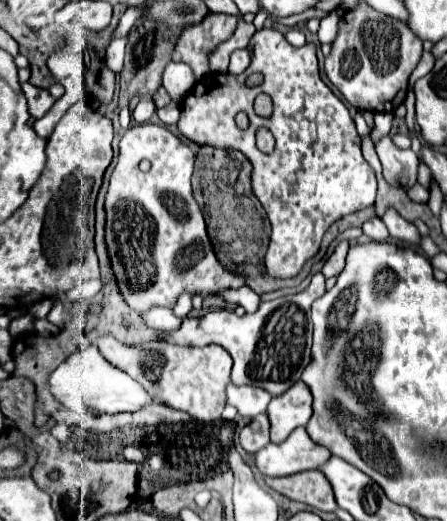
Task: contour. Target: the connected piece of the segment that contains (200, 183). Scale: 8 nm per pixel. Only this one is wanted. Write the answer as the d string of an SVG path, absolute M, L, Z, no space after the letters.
M201 145L195 159L193 193L205 215L207 231L209 231L213 249L217 251L217 259L221 261L221 265L225 265L227 261L227 269L243 273L247 277L247 285L261 295L267 291L299 285L309 275L313 264L305 263L302 271L290 279L273 279L267 275L265 253L269 245L271 225L263 205L253 195L251 169L253 167L249 159L239 151L225 151L225 149Z

